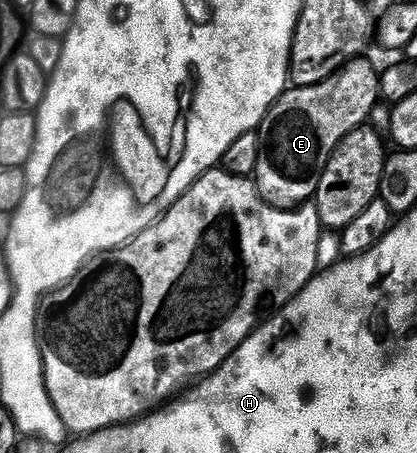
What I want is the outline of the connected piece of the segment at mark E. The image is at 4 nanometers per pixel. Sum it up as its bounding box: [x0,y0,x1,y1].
[256,57,381,209]

